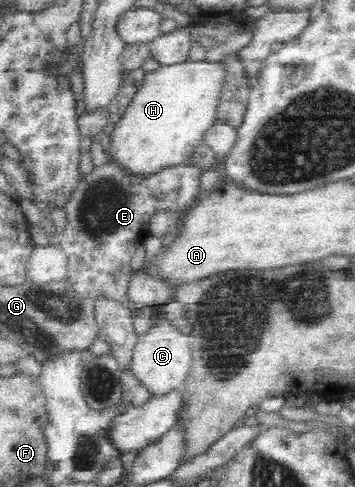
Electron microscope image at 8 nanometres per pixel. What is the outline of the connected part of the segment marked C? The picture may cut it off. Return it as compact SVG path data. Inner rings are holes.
M163 310L162 318L151 324L148 331L140 335L131 356L132 373L146 386L150 395L166 394L168 391L182 388L185 378L193 365L191 338L181 330L175 322L166 317Z

